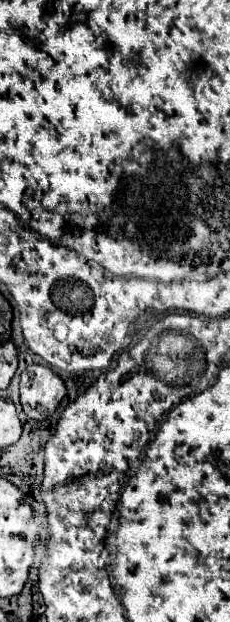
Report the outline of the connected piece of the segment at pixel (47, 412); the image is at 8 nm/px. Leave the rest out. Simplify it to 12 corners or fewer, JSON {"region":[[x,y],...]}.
{"region":[[44,365],[22,371],[20,403],[30,419],[50,417],[66,395]]}

